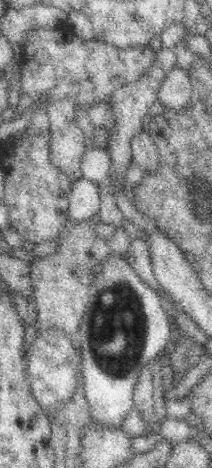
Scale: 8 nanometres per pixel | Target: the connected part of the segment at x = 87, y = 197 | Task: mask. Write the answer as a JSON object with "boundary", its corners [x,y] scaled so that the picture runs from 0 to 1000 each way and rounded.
{"boundary":[[[387,378],[344,389],[325,417],[325,468],[387,474],[467,464],[476,432],[462,397],[462,391]]]}

